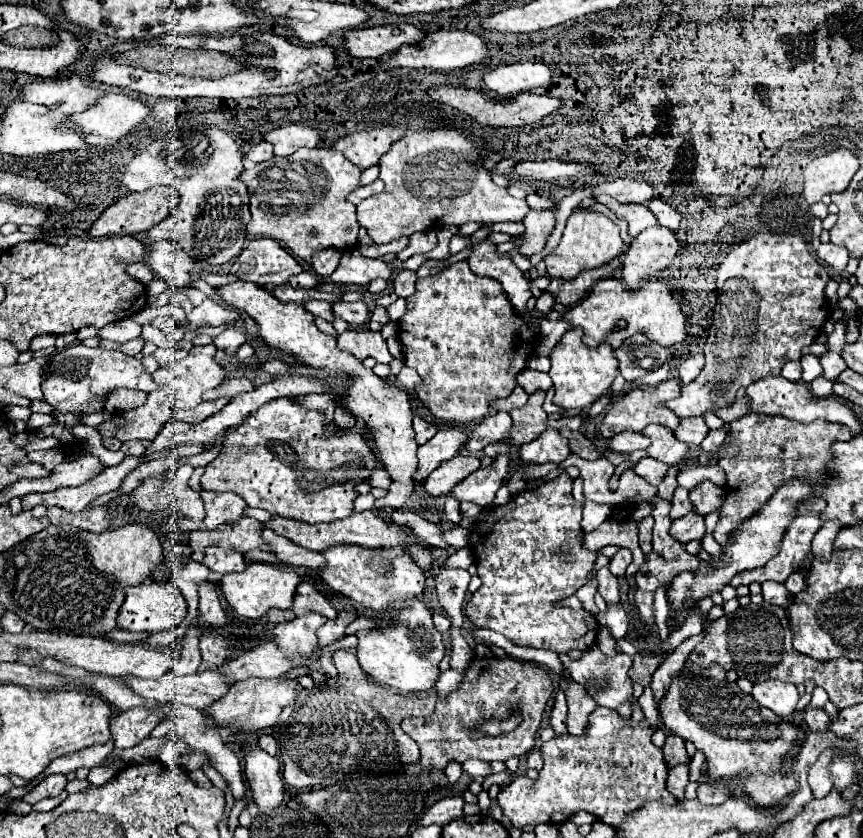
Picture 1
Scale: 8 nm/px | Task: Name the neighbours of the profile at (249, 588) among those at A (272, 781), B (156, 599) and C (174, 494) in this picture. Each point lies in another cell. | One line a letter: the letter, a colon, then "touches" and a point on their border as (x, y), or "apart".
A: apart
B: apart
C: apart

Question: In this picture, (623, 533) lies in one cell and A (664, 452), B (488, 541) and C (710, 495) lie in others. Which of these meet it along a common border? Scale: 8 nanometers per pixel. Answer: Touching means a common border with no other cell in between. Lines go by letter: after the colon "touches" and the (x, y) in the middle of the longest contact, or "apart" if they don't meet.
A: apart
B: touches (584, 547)
C: apart

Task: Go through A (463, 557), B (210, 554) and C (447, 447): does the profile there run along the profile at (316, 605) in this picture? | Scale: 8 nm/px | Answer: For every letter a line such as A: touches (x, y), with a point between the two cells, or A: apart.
A: apart
B: apart
C: apart

